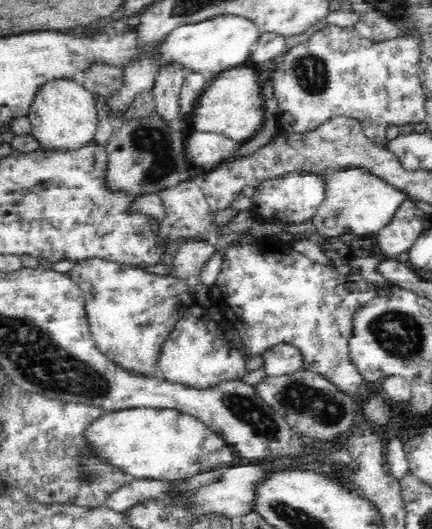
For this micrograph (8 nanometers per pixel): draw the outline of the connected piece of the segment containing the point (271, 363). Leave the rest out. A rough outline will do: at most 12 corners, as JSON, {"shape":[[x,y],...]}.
{"shape":[[290,344],[263,355],[268,376],[306,368],[304,354]]}

